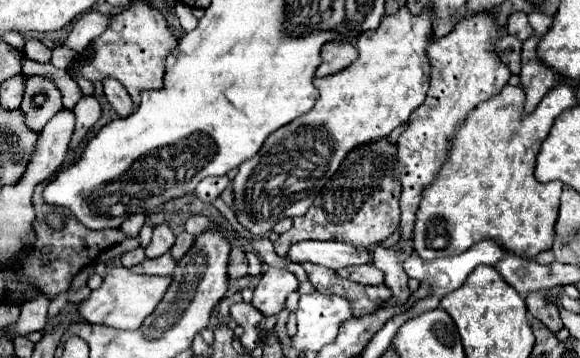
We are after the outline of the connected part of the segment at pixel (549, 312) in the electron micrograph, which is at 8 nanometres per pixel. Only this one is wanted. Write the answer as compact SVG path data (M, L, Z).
M551 287L549 291L533 291L525 299L529 313L537 317L551 331L559 331L563 327L557 303L549 301L549 297L561 297L561 293L563 293L563 287Z

